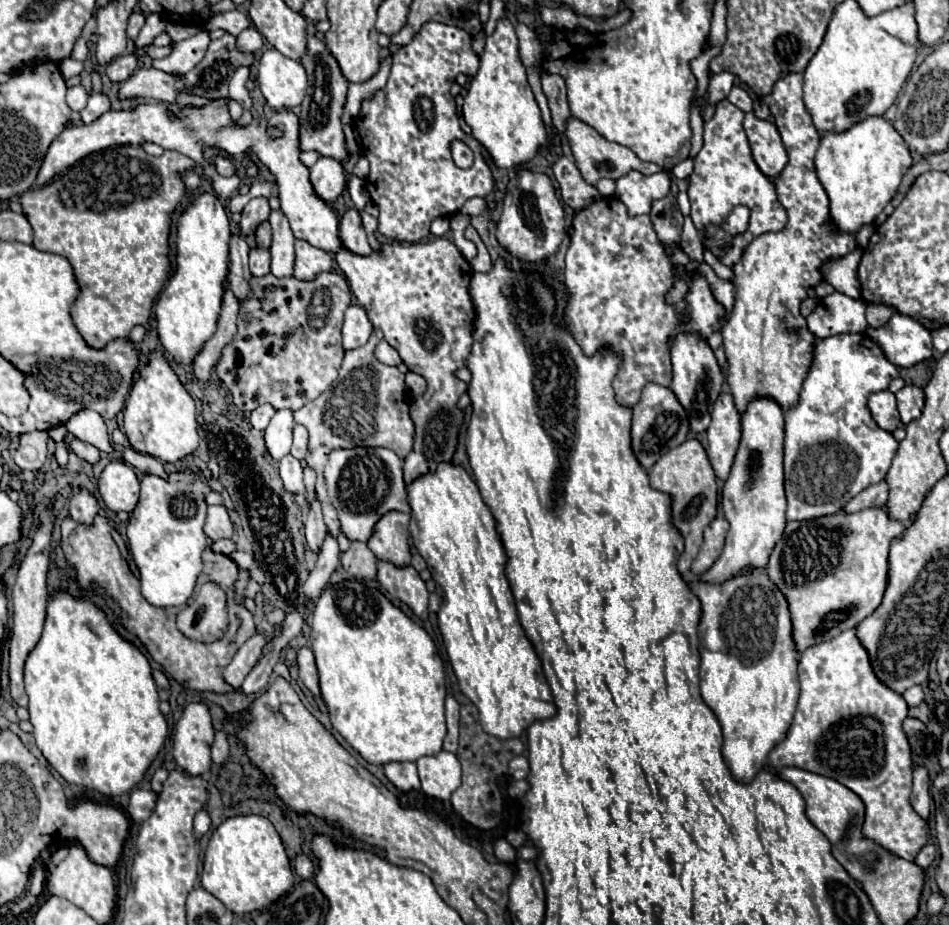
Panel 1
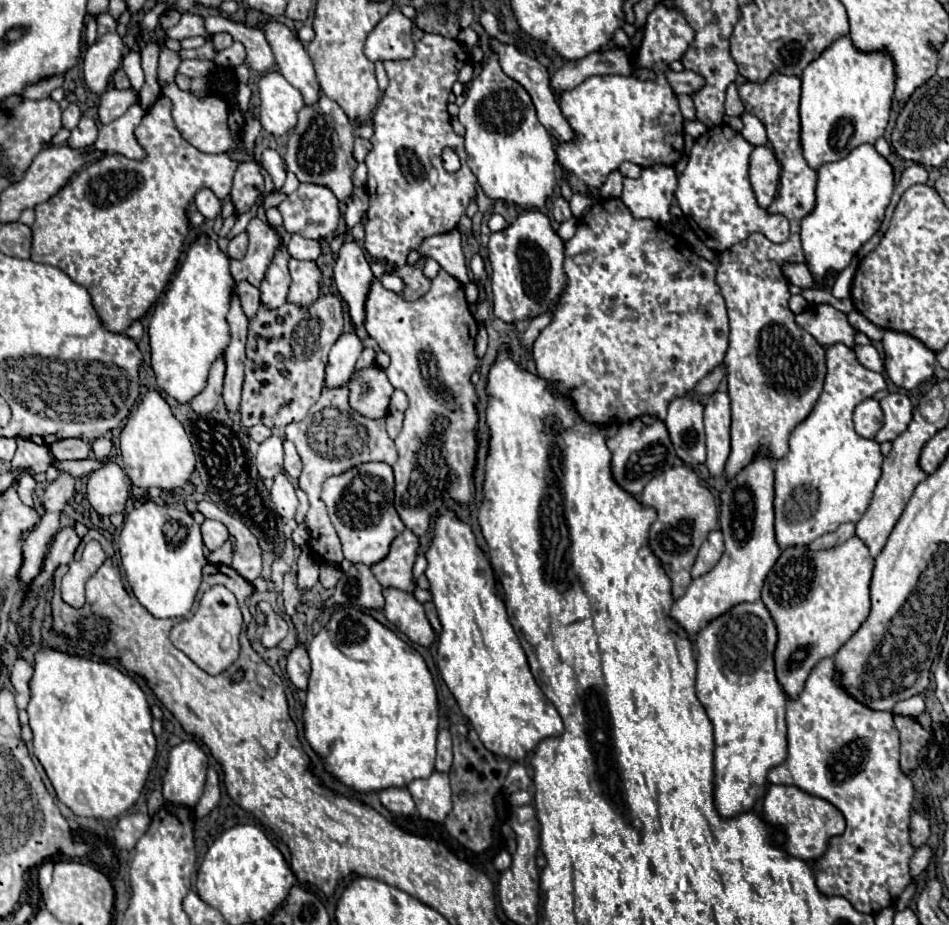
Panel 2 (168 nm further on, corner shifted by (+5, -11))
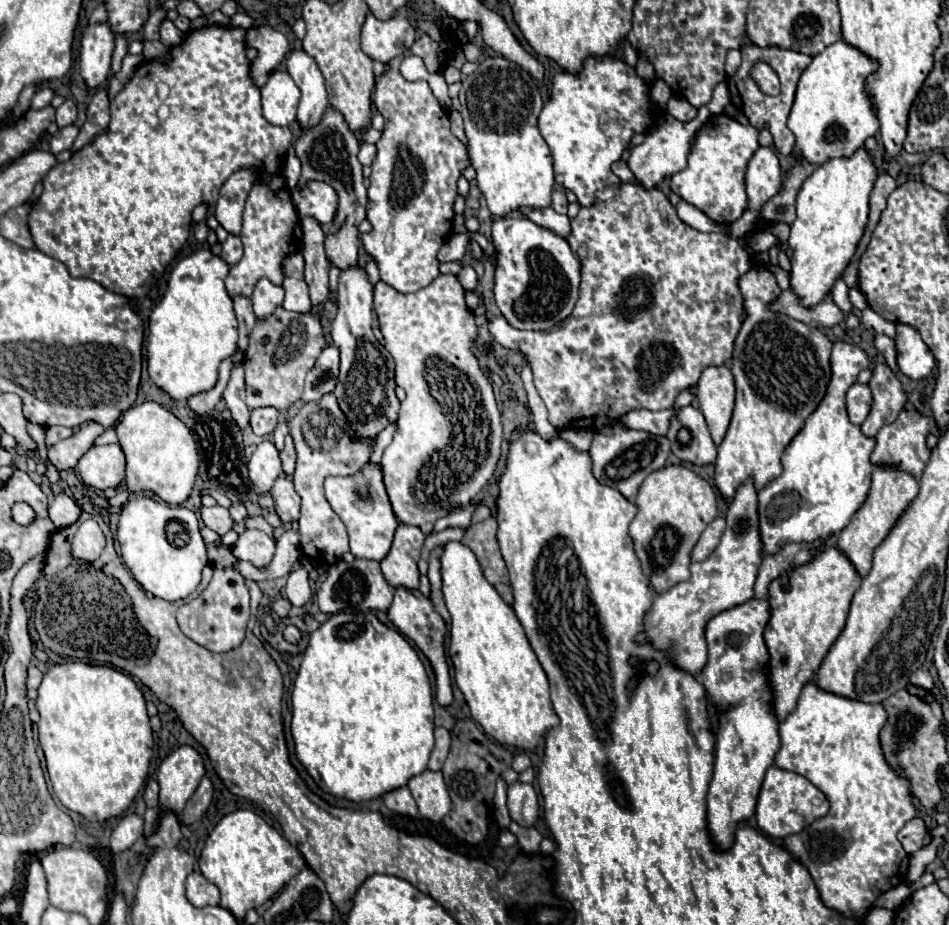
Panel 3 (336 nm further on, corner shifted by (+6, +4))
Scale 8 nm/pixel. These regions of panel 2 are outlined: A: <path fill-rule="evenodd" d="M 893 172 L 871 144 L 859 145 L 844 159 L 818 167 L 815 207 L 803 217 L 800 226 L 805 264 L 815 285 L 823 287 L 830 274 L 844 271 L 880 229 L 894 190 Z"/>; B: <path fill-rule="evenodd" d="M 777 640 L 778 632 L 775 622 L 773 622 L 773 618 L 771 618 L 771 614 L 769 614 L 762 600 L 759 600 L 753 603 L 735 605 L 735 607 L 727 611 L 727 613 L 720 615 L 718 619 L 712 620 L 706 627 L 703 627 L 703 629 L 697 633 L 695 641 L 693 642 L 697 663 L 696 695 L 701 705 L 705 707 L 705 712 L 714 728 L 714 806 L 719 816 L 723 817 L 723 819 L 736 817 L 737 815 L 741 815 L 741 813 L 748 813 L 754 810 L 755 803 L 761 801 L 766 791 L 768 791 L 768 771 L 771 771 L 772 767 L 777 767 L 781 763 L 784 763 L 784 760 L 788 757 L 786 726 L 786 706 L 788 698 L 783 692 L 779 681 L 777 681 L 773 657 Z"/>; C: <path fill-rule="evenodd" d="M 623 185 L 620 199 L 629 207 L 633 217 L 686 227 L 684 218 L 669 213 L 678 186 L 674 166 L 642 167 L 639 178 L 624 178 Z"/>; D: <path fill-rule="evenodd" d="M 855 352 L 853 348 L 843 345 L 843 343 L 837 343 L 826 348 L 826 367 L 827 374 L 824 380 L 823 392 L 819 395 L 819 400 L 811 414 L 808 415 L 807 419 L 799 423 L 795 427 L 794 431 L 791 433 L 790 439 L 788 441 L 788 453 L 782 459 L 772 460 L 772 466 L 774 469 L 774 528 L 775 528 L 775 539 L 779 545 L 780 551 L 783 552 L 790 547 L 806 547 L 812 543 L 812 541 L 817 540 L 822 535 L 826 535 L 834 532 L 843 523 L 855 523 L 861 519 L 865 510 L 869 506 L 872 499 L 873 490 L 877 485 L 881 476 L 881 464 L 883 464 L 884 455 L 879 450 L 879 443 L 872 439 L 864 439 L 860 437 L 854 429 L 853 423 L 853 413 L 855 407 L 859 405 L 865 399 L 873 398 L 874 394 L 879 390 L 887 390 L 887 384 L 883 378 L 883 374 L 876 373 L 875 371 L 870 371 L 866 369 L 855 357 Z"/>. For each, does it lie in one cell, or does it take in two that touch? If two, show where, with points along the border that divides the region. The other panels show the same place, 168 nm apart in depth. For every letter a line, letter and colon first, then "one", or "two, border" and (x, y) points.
A: one
B: one
C: one
D: one

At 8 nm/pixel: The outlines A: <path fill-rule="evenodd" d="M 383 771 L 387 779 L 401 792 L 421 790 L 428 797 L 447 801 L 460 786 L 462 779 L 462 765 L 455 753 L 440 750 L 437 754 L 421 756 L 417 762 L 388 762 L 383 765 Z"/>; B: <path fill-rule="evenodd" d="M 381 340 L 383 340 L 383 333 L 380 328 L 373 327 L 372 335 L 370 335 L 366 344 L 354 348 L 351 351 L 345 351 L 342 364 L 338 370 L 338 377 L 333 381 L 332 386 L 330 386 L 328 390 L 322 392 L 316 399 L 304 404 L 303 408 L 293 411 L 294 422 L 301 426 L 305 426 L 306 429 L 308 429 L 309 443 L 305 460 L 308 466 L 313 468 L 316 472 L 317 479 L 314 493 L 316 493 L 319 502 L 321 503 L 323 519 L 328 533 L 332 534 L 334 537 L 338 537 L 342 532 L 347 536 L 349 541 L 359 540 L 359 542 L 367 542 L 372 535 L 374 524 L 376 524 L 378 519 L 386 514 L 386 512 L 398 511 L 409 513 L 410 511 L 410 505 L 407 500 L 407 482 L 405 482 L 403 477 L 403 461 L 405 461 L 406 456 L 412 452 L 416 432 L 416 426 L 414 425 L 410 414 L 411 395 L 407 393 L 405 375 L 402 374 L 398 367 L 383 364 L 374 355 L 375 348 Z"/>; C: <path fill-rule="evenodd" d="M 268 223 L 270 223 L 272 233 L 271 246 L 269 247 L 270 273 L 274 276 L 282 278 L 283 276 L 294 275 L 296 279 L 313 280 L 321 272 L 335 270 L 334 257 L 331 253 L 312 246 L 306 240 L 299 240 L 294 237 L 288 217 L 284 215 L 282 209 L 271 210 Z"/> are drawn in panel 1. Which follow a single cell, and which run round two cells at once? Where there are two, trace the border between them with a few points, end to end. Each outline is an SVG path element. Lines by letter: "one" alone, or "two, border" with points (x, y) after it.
A: two, border (415, 762), (418, 776), (420, 789)
B: two, border (402, 461), (391, 449), (380, 446), (334, 448), (328, 454), (322, 475), (341, 531)
C: two, border (297, 239), (294, 242), (293, 274)

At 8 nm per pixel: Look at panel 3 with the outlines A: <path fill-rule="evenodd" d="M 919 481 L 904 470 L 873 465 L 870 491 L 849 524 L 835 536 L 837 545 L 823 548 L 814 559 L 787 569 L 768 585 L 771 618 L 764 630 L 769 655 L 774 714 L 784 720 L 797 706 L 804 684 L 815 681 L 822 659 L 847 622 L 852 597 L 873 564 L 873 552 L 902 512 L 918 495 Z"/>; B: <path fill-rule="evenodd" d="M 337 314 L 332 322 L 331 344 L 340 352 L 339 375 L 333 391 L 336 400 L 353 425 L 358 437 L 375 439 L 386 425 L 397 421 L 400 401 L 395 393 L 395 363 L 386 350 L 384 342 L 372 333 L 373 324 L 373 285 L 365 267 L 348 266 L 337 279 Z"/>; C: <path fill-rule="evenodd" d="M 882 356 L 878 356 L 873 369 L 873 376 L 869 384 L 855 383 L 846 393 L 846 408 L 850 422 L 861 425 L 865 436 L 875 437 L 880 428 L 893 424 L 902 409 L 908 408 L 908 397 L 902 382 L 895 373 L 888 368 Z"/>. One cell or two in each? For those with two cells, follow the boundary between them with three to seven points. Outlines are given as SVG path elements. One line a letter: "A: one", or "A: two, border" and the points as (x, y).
A: two, border (837, 545), (849, 561), (862, 576)
B: one
C: two, border (867, 384), (871, 391), (872, 403), (861, 425)

